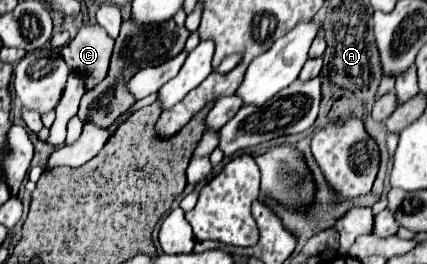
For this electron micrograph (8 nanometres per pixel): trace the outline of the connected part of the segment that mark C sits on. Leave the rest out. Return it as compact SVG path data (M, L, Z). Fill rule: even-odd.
M83 25L79 33L61 49L69 73L83 79L87 91L97 87L107 75L113 39L99 25Z

